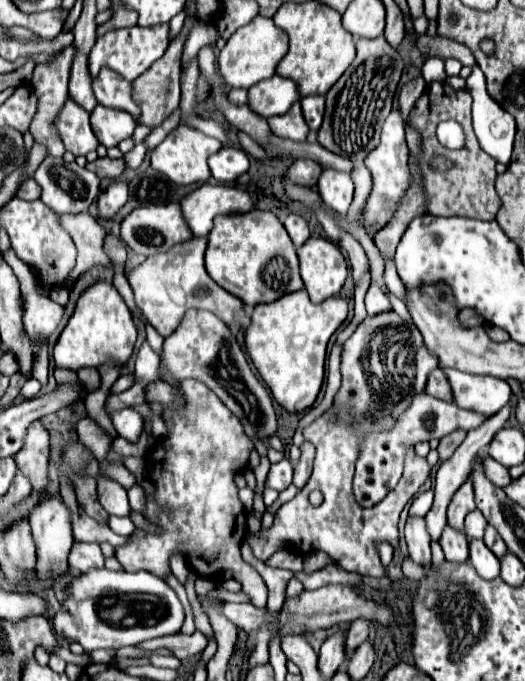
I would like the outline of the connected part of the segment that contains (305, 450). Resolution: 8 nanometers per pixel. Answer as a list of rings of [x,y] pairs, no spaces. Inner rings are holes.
[[[306,440],[306,442],[300,446],[300,450],[302,450],[302,456],[300,456],[300,460],[298,460],[296,468],[294,468],[294,486],[298,486],[298,490],[304,488],[304,484],[308,482],[308,478],[310,478],[310,474],[312,474],[314,444]]]

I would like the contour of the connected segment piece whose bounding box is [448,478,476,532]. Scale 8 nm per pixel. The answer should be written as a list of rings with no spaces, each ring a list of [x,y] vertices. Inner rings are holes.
[[[468,478],[460,490],[454,494],[450,506],[448,506],[448,524],[460,532],[464,532],[464,516],[476,508],[474,504],[474,488],[472,480]]]

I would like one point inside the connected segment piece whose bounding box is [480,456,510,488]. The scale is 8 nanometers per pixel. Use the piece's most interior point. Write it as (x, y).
(496, 473)

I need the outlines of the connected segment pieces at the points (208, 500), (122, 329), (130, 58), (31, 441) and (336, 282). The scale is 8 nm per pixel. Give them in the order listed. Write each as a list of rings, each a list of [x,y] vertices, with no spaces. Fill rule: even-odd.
[[[164,380],[148,384],[148,402],[162,406],[162,418],[168,434],[158,438],[146,452],[146,478],[154,486],[154,494],[146,498],[144,516],[160,528],[158,534],[136,528],[124,546],[114,548],[116,560],[128,572],[146,570],[162,580],[170,574],[170,558],[182,554],[198,576],[216,578],[230,572],[242,584],[254,606],[266,606],[266,584],[262,576],[242,560],[240,544],[244,536],[232,536],[236,520],[244,514],[234,482],[234,470],[244,470],[254,450],[254,442],[244,434],[240,420],[208,390],[202,382],[182,380],[178,386]]]
[[[96,282],[78,300],[72,318],[62,330],[58,342],[54,344],[54,366],[78,372],[80,368],[100,368],[108,362],[124,366],[132,356],[136,342],[136,326],[132,314],[118,294],[118,290],[108,282]]]
[[[156,24],[148,28],[126,28],[126,30],[110,30],[104,36],[98,36],[92,52],[90,52],[90,74],[96,76],[102,66],[108,66],[116,70],[126,80],[136,80],[140,74],[144,74],[168,48],[170,44],[170,26],[168,24]]]
[[[40,420],[28,428],[22,450],[14,456],[16,464],[30,478],[32,488],[44,494],[48,488],[48,432]]]
[[[312,236],[298,248],[300,272],[304,288],[314,304],[336,296],[346,280],[346,260],[336,244],[326,238]]]

